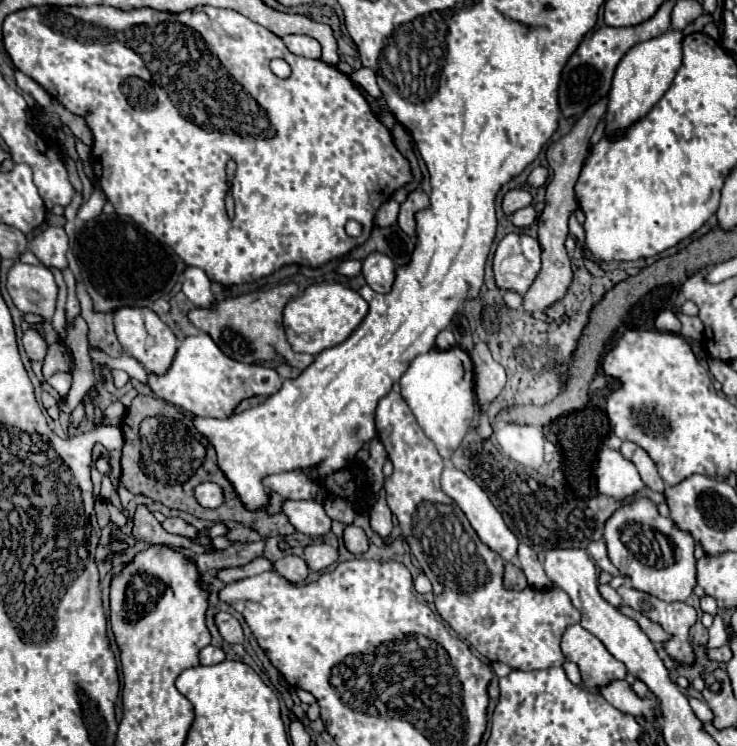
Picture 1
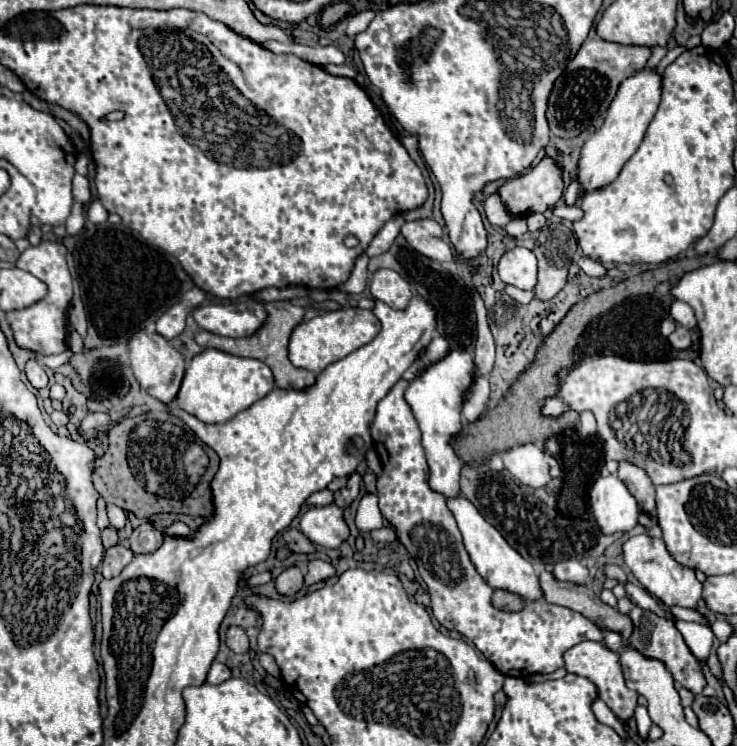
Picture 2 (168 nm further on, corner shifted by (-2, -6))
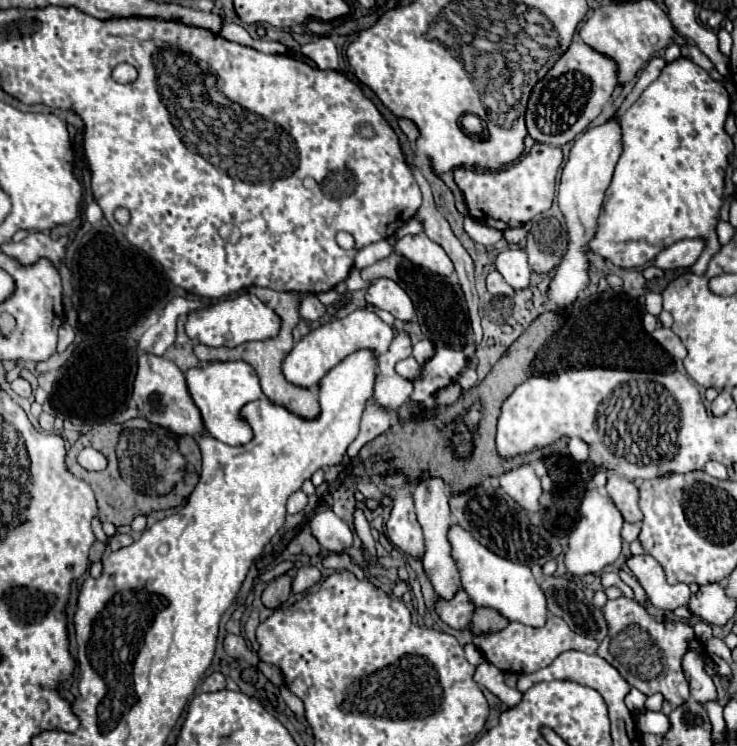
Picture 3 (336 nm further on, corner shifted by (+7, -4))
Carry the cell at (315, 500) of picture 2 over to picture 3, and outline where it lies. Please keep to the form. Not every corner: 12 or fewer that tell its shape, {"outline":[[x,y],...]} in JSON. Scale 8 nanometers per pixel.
{"outline":[[296,491],[286,505],[288,513],[304,511],[308,495]]}

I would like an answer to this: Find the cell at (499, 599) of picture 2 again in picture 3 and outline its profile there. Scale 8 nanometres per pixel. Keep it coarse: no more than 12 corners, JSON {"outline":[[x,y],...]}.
{"outline":[[476,609],[474,635],[502,631],[508,621],[492,609]]}

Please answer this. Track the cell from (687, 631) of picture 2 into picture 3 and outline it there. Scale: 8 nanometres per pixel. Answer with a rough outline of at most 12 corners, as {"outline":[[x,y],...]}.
{"outline":[[694,651],[684,657],[690,697],[700,705],[718,699],[712,677]]}

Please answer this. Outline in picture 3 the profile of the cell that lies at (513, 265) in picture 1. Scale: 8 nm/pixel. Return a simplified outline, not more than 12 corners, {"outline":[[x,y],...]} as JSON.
{"outline":[[502,251],[496,269],[516,291],[530,283],[526,253]]}

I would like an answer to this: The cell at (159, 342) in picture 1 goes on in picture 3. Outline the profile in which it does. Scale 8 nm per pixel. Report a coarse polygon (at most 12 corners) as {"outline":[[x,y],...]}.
{"outline":[[142,353],[134,401],[174,435],[206,433],[184,373]]}

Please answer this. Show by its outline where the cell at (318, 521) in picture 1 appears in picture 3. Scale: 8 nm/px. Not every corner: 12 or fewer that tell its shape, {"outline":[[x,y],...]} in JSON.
{"outline":[[332,509],[310,519],[310,531],[330,553],[352,547],[352,531]]}

